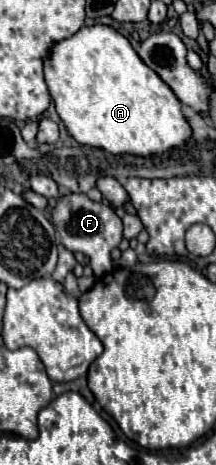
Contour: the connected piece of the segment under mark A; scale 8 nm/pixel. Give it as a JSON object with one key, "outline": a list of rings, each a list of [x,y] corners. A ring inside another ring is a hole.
{"outline":[[[84,26],[74,38],[54,44],[44,78],[60,120],[72,138],[84,146],[152,158],[180,148],[192,138],[182,102],[140,60],[130,42],[110,26]]]}

